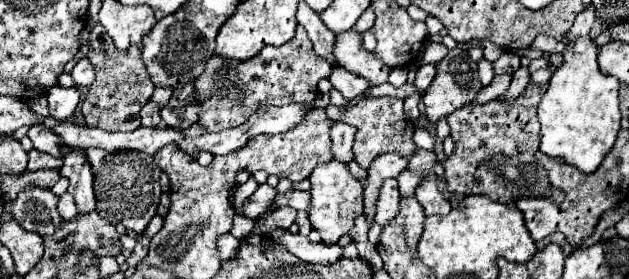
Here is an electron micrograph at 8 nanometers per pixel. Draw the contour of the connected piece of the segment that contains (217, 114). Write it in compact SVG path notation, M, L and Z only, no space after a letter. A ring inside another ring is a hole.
M297 25L293 41L281 47L267 45L253 59L233 61L213 55L207 61L205 71L195 79L197 95L203 101L199 123L207 131L223 131L229 127L237 127L239 123L245 123L247 117L261 105L289 105L289 103L311 105L317 97L319 79L329 77L331 71L333 67L319 55L315 55L313 45L307 39L307 31L301 25Z

